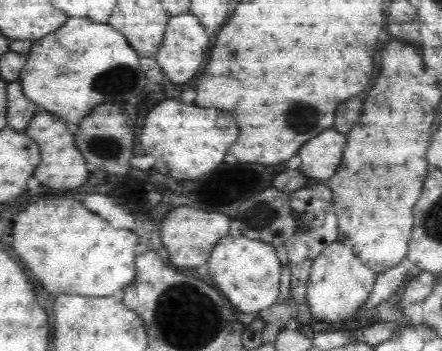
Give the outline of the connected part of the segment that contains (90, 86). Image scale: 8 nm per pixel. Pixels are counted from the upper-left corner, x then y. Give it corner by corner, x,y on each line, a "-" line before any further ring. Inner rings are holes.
68,17
58,29
34,41
26,54
18,80
24,95
41,110
53,113
65,123
79,124
79,120
83,120
83,116
87,116
87,112
91,112
95,104
103,104
103,100
129,100
145,88
149,80
140,70
139,59
140,56
127,39
108,22
98,23
81,17

